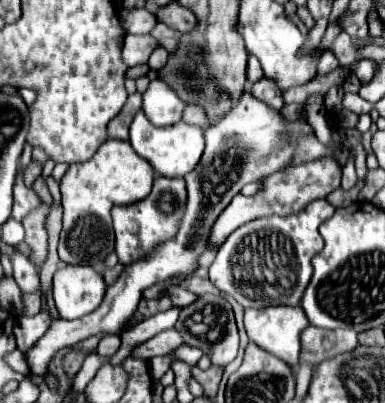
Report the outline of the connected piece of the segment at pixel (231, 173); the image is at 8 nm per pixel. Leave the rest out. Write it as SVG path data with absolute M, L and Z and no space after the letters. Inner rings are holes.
M245 92L239 98L239 102L217 124L205 130L205 152L201 156L201 162L195 166L193 172L185 176L187 204L177 234L171 240L157 244L149 256L143 256L137 262L129 264L121 272L117 282L107 288L105 300L93 314L77 320L53 322L51 328L45 332L45 336L25 354L29 370L41 376L47 370L47 364L51 362L57 350L71 348L93 334L115 334L115 336L123 334L137 312L137 304L145 288L193 274L199 266L201 254L209 248L211 228L213 222L219 218L221 210L229 206L233 196L239 194L245 184L287 168L295 152L293 138L309 130L311 130L309 124L301 124L301 122L287 124L279 112L271 110L267 104L255 100L249 92Z

